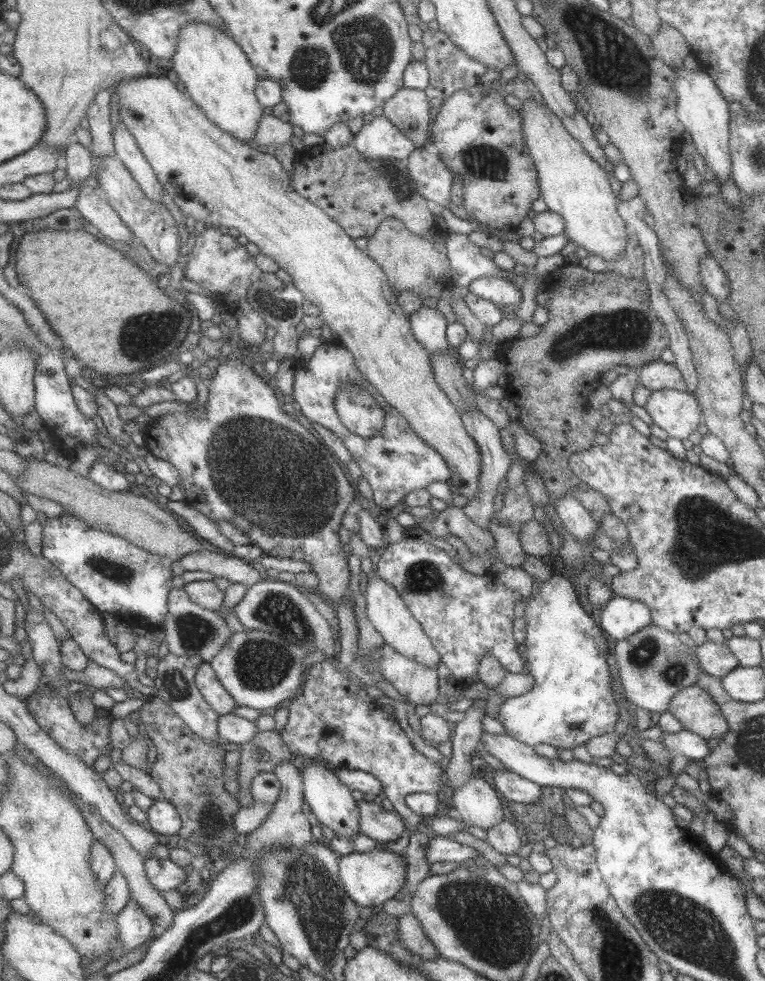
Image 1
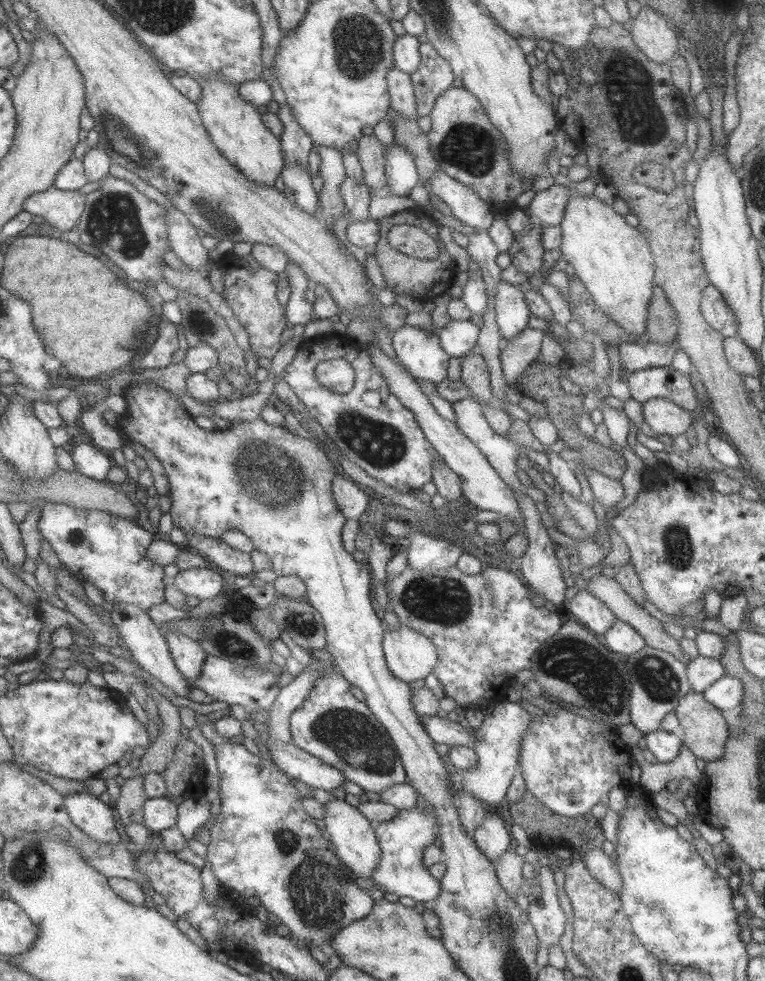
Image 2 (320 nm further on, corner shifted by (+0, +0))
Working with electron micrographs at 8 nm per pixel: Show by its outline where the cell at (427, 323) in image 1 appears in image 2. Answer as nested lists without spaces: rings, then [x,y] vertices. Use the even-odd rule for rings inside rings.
[[[403,324],[390,333],[390,339],[399,364],[413,378],[436,384],[446,377],[450,356],[441,348],[435,334],[421,326]]]

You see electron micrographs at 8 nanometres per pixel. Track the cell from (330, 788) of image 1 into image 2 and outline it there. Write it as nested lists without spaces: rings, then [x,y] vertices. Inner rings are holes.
[[[329,796],[329,801],[324,806],[324,818],[322,818],[325,832],[329,835],[330,842],[335,846],[337,858],[359,878],[370,878],[380,861],[381,849],[378,845],[374,823],[367,820],[355,807],[344,800],[337,800]]]

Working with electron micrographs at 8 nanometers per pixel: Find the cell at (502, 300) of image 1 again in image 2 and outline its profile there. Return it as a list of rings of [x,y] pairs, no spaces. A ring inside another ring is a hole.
[[[499,281],[495,293],[495,318],[503,341],[511,340],[527,328],[530,311],[520,285]]]

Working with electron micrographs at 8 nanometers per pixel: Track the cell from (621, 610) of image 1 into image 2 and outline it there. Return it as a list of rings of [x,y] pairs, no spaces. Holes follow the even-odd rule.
[[[618,619],[600,638],[608,650],[627,657],[637,653],[645,646],[641,636],[629,624]]]

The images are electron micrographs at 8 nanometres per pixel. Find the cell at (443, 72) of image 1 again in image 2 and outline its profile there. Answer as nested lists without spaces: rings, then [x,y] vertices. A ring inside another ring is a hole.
[[[429,42],[418,47],[419,66],[410,75],[417,119],[428,116],[439,94],[452,87],[455,76],[447,61],[437,55]]]

